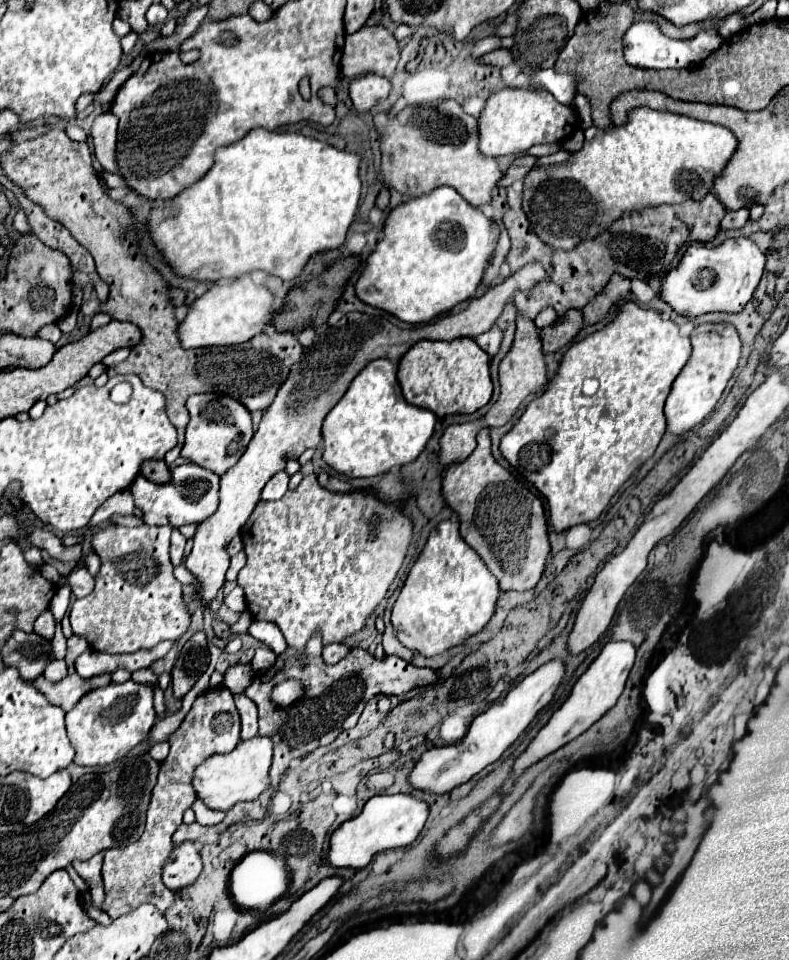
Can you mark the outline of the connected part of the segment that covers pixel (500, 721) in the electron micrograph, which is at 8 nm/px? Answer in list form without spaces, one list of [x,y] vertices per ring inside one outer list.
[[[559,658],[543,664],[533,674],[525,676],[523,682],[519,682],[513,690],[509,690],[509,694],[501,702],[493,704],[487,712],[473,718],[469,732],[461,742],[453,746],[441,746],[441,748],[427,750],[417,762],[417,766],[413,768],[413,772],[409,774],[413,788],[443,794],[467,782],[471,776],[475,776],[485,766],[493,764],[519,738],[519,734],[533,722],[533,718],[545,706],[549,706],[563,678],[565,678],[565,664]]]

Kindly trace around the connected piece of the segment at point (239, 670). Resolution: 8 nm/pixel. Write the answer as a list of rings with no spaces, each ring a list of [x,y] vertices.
[[[235,664],[233,668],[229,668],[229,672],[225,674],[225,680],[223,680],[223,686],[229,690],[229,692],[243,692],[245,690],[245,684],[249,684],[251,680],[251,668],[245,666],[245,664]]]

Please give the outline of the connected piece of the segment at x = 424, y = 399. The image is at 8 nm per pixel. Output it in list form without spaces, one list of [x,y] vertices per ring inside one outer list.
[[[455,338],[451,342],[423,340],[417,342],[399,362],[399,384],[403,398],[419,408],[427,408],[437,416],[471,414],[483,408],[493,394],[489,376],[489,356],[473,338]]]

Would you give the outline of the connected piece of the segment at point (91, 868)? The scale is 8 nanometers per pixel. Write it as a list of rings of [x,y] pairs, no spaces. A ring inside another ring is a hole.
[[[95,854],[93,858],[81,862],[81,860],[75,860],[73,868],[77,870],[77,874],[89,884],[89,893],[91,895],[93,906],[97,906],[101,910],[103,901],[105,898],[104,886],[101,876],[103,864],[103,854]]]

